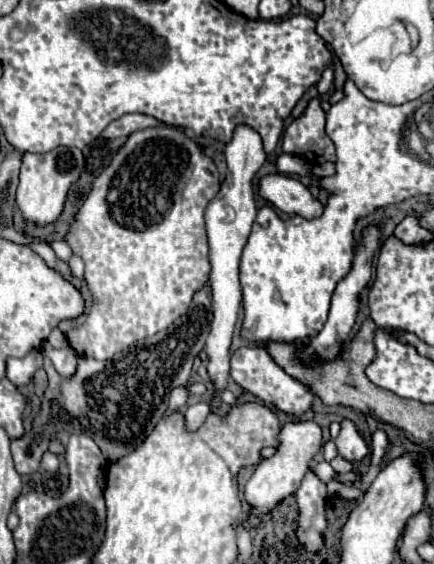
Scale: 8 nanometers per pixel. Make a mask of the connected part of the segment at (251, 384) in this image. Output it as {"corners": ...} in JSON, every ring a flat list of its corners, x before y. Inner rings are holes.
{"corners":[[239,347,231,357,231,377,239,387,255,395,261,403,273,407,275,411,283,411,289,417,301,417,311,409,315,399,315,393,305,383,287,375,283,367,273,361,265,347]]}

